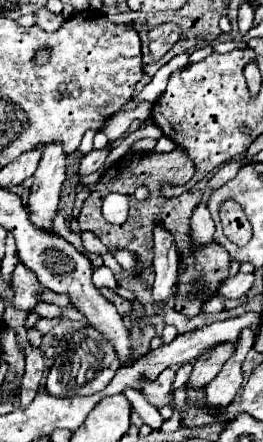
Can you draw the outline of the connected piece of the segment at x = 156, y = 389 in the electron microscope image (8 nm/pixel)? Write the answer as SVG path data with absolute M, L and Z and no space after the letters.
M164 370L164 374L160 374L160 378L156 382L148 382L148 386L144 386L142 394L146 394L146 400L158 408L162 406L172 406L174 408L174 388L172 388L172 382L174 382L174 370Z

